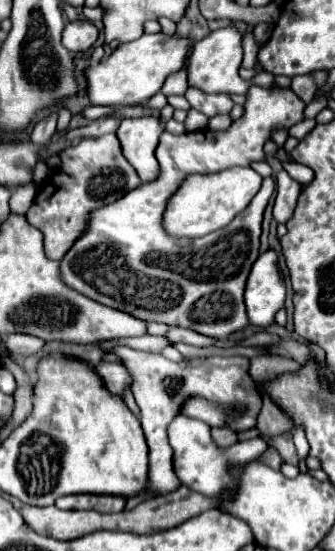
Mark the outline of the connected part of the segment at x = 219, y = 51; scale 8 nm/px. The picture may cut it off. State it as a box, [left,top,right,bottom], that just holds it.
[187,22,275,94]

